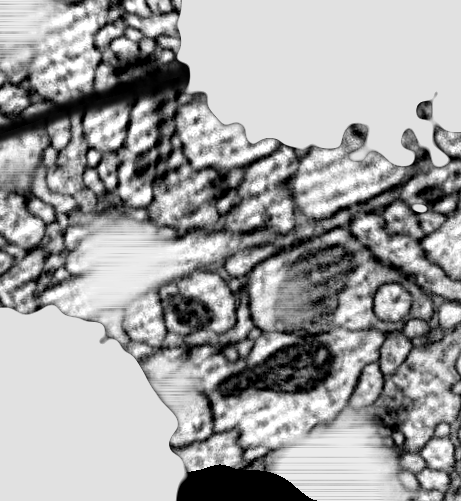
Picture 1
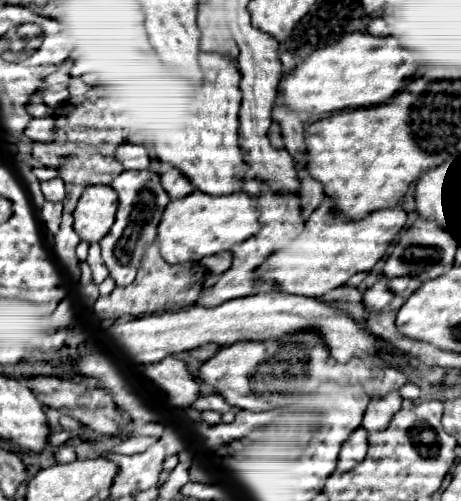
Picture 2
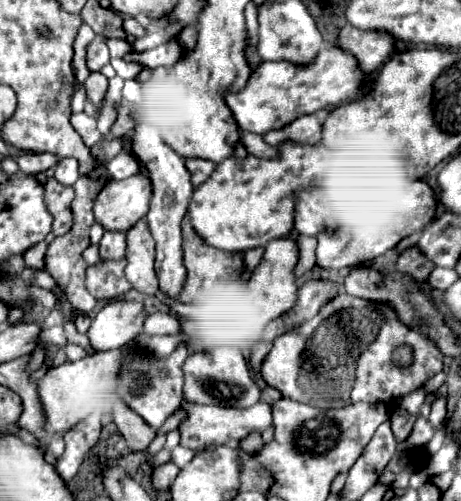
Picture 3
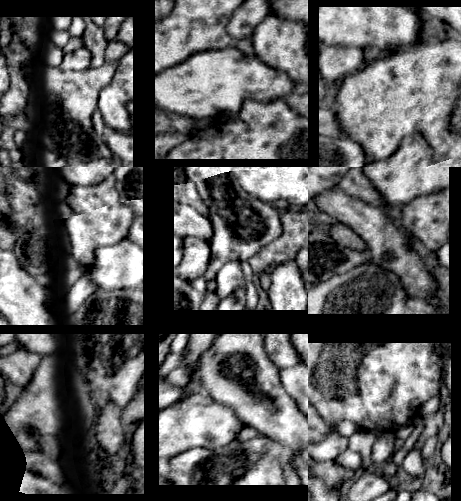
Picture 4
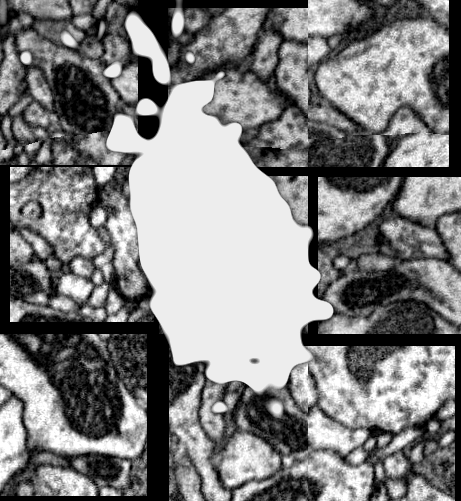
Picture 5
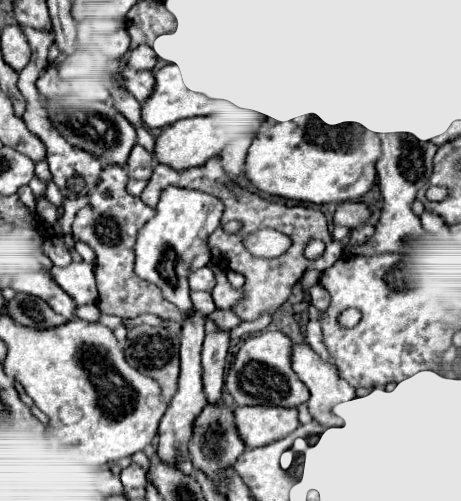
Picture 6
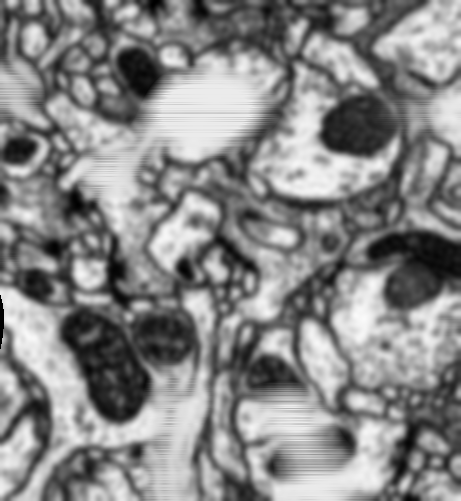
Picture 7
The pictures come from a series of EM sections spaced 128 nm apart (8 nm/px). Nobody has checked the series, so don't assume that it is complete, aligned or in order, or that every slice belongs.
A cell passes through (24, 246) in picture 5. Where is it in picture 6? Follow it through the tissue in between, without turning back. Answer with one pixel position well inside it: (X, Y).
(39, 283)

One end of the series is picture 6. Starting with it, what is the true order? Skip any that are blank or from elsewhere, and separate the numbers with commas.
6, 7, 5, 4, 3, 1, 2

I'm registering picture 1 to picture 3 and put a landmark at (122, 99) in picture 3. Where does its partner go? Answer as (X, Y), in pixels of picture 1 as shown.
(145, 66)

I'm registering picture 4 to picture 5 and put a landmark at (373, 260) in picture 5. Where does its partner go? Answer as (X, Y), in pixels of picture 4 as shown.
(342, 226)

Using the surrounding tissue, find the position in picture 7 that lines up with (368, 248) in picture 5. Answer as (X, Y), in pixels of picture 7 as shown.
(371, 209)

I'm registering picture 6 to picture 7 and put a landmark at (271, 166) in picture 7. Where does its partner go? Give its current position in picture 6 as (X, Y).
(253, 172)

